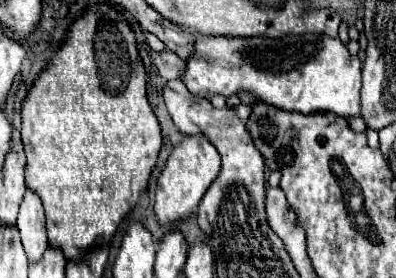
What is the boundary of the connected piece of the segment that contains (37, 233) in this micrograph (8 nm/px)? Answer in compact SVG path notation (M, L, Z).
M27 189L27 193L23 195L19 217L17 217L17 227L21 231L21 243L27 251L29 261L41 259L41 253L45 253L45 247L47 247L45 213L43 213L39 195L31 189Z

